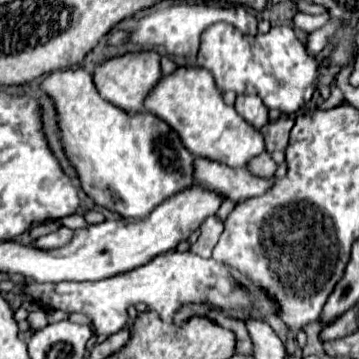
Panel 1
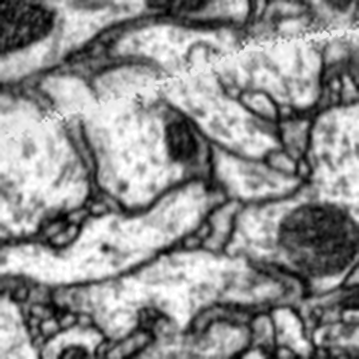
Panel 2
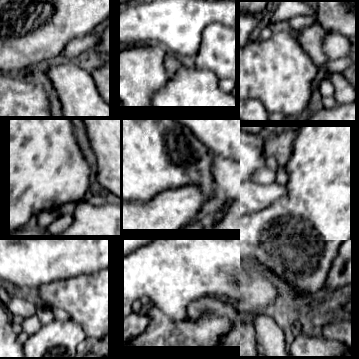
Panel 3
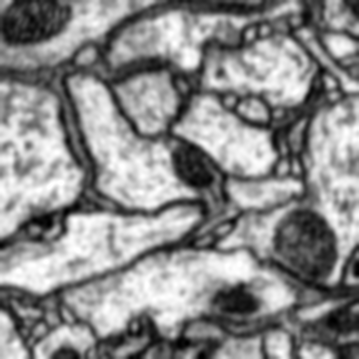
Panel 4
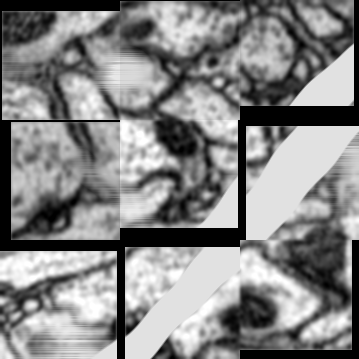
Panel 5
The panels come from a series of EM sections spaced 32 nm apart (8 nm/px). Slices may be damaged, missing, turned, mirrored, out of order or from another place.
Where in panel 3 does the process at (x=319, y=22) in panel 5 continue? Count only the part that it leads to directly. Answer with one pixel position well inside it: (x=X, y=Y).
(x=336, y=47)

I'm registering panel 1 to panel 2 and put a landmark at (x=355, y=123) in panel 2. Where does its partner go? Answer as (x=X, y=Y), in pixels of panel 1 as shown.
(x=338, y=123)

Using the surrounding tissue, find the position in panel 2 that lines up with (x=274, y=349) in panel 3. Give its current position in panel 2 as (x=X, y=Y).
(x=294, y=340)

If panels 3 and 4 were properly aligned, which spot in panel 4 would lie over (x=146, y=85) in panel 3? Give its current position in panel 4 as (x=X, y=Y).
(x=158, y=108)

